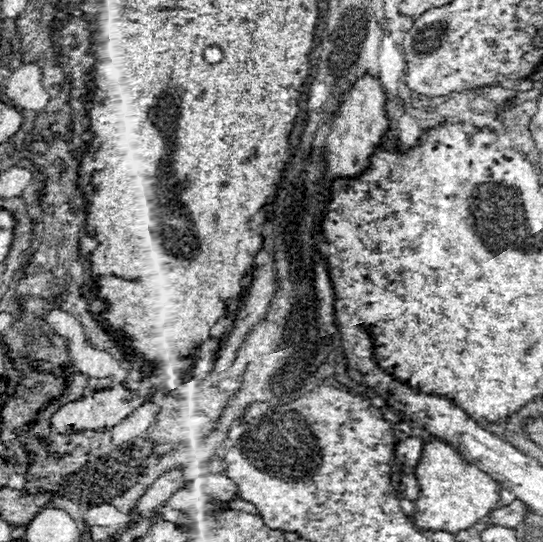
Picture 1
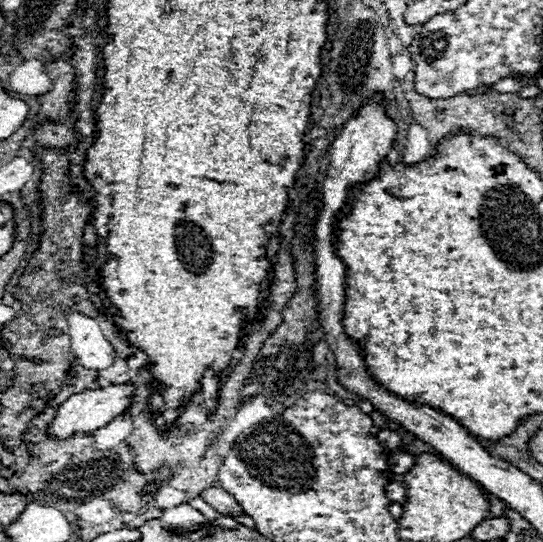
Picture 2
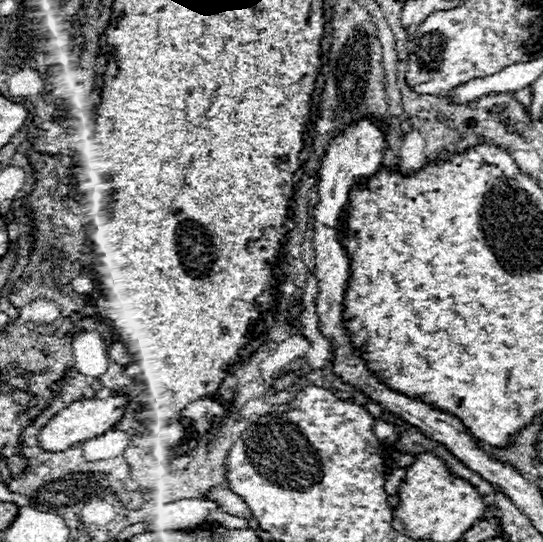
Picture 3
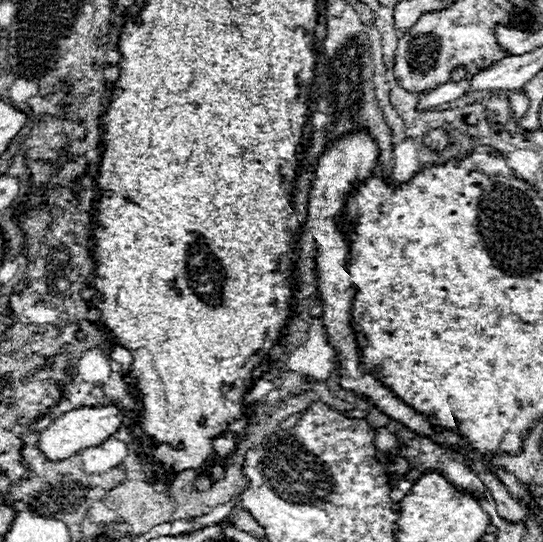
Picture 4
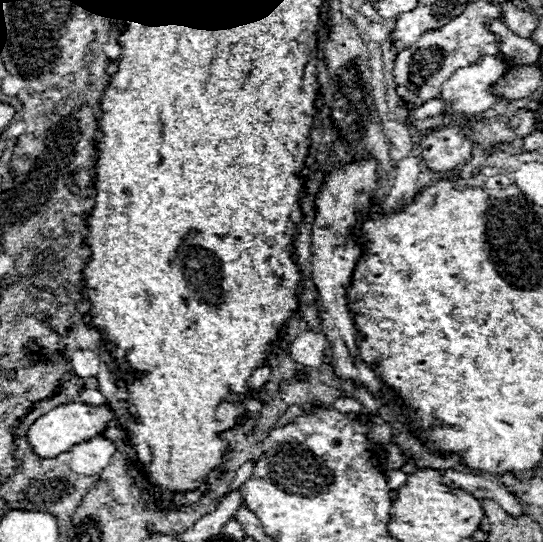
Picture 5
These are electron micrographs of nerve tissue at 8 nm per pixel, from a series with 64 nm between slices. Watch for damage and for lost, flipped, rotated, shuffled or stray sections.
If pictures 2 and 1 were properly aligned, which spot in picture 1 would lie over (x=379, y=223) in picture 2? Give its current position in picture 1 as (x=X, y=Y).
(x=369, y=221)

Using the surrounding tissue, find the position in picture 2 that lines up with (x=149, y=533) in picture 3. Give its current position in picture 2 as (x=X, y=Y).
(x=146, y=529)

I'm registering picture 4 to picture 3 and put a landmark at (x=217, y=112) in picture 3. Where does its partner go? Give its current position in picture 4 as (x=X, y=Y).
(x=223, y=126)

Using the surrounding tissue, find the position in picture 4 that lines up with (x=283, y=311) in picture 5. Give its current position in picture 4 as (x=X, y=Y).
(x=288, y=320)

